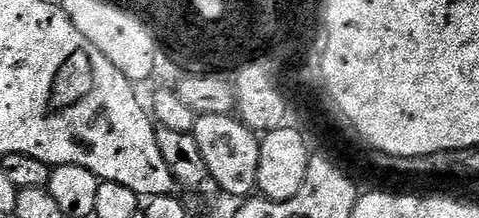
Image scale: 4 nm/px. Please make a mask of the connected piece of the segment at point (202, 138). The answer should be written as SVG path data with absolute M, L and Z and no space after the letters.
M236 114L198 115L193 120L191 134L195 137L195 145L199 145L199 153L203 153L203 161L207 161L207 169L211 169L211 177L215 177L218 188L229 195L249 197L257 191L261 139L256 130L253 132L237 118Z

